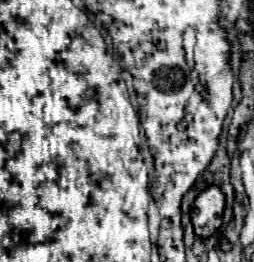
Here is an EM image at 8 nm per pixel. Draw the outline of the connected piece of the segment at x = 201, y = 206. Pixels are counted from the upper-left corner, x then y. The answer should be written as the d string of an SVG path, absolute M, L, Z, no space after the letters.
M208 186L198 194L192 206L192 224L198 238L210 238L222 226L224 192L218 186Z

